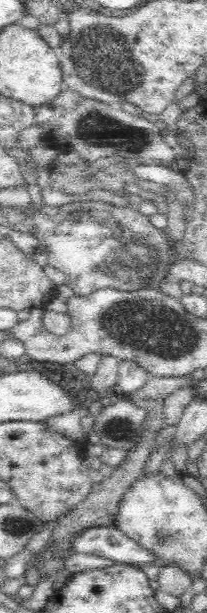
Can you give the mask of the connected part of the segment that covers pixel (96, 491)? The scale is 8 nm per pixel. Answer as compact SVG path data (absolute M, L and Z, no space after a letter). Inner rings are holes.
M133 399L132 403L139 408L144 408L148 412L147 430L144 434L144 441L132 451L128 453L128 459L117 469L113 470L111 477L104 477L101 483L94 484L91 488L91 493L76 505L76 509L72 510L67 516L59 519L57 525L53 527L49 541L47 543L50 557L56 563L64 563L64 561L72 554L74 549L75 539L79 535L86 533L87 529L103 528L114 525L118 514L120 513L121 501L127 493L127 489L131 489L132 485L139 479L143 466L147 463L149 455L155 449L156 434L165 427L162 423L164 419L164 399Z

